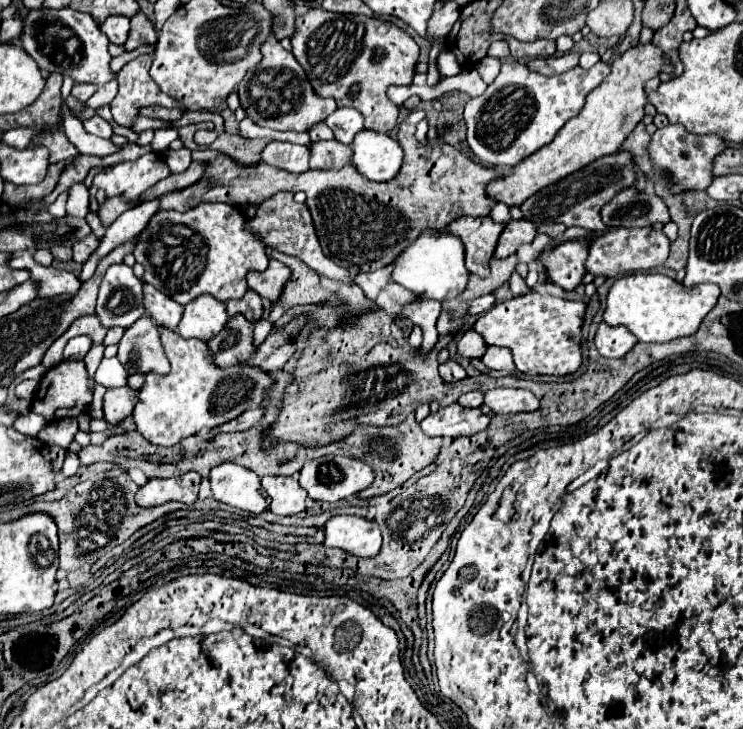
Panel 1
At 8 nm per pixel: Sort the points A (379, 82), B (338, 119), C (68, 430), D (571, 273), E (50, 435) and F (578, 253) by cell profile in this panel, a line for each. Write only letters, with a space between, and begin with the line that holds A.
A
B
C E
D F

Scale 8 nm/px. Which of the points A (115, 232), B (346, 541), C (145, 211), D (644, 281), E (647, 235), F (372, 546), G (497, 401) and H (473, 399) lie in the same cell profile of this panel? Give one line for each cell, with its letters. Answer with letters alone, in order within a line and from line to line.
A C
B F
D
E
G
H

